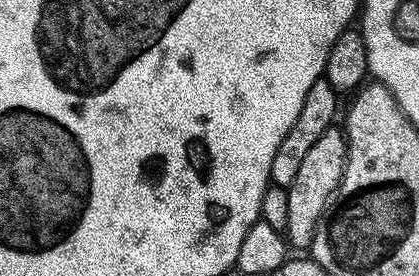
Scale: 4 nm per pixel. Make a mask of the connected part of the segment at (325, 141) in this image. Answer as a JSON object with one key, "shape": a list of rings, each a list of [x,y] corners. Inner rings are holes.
{"shape":[[[332,127],[313,143],[313,147],[305,154],[305,160],[297,171],[297,179],[286,186],[289,195],[289,211],[287,212],[287,227],[285,240],[292,250],[310,250],[311,240],[315,234],[315,228],[319,222],[319,216],[323,214],[323,206],[328,197],[334,193],[343,178],[343,165],[347,161],[347,142],[342,128]]]}

